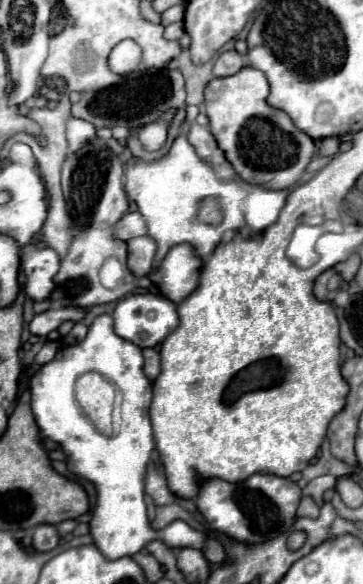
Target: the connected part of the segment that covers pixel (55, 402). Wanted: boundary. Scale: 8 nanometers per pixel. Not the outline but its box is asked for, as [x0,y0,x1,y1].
[32,315,156,559]

